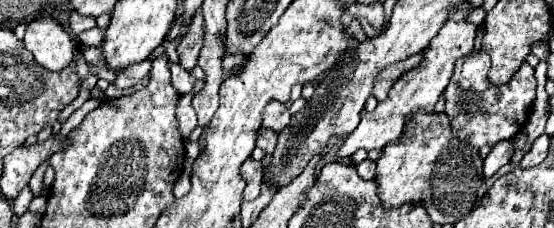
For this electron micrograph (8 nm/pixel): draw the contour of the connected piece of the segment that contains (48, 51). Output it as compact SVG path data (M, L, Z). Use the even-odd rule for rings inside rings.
M35 18L27 24L27 32L23 38L23 44L29 52L33 52L33 58L37 64L41 64L47 70L63 70L67 68L77 52L77 42L63 30L63 26L53 18Z

